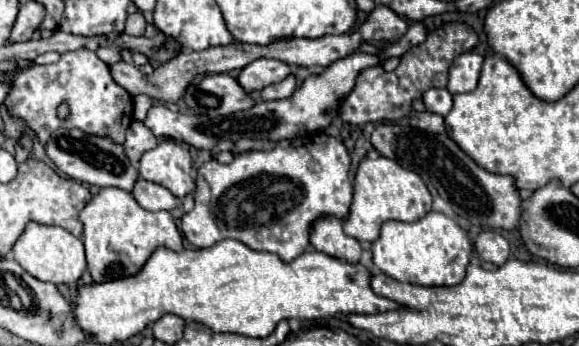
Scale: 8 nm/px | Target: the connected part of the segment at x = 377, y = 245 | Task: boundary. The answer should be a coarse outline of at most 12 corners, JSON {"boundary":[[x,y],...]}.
{"boundary":[[441,212],[385,222],[373,264],[393,280],[455,286],[473,246]]}

